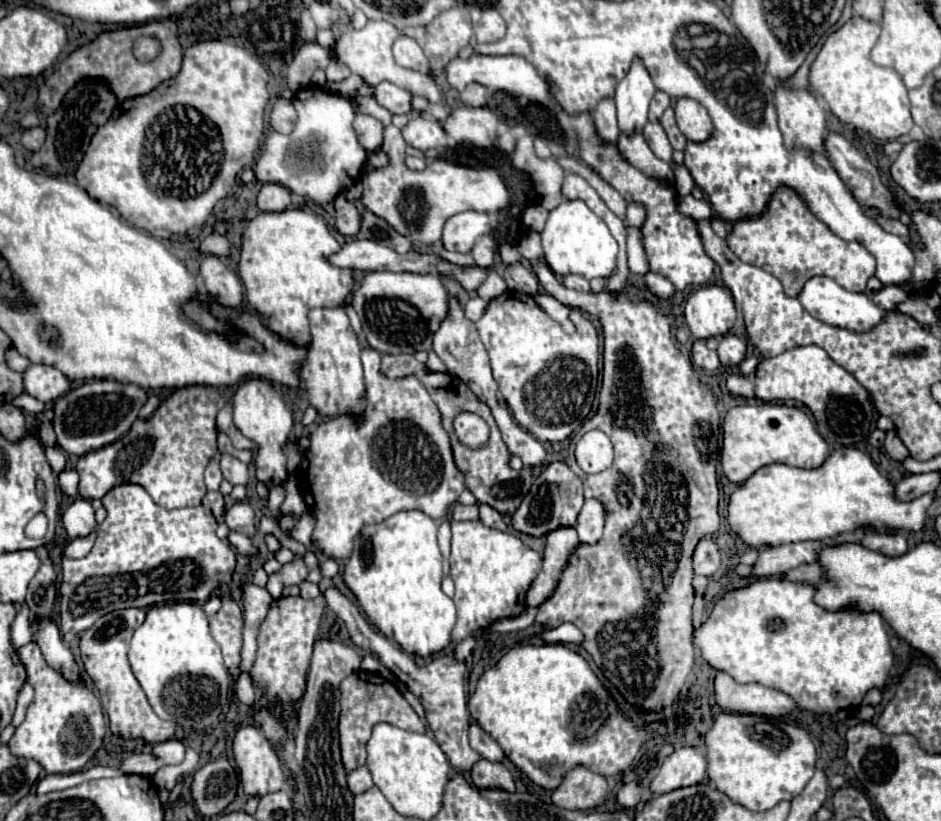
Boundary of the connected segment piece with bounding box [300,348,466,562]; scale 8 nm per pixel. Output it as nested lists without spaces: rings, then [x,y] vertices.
[[[374,348],[362,350],[368,400],[364,420],[358,422],[352,416],[338,416],[320,424],[310,434],[310,448],[302,456],[300,464],[300,492],[316,518],[312,546],[316,552],[322,552],[338,562],[344,562],[350,556],[352,538],[364,524],[382,522],[400,510],[422,510],[430,518],[440,520],[466,490],[464,474],[456,468],[450,438],[442,428],[440,410],[428,396],[428,390],[412,374],[402,378],[384,376],[380,370],[380,360],[382,354]]]

